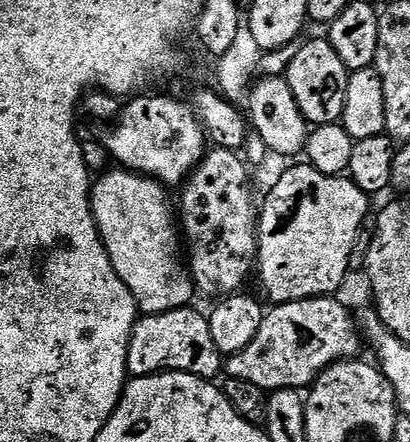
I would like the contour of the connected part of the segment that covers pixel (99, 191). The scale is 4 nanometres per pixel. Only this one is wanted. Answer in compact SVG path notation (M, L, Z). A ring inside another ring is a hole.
M115 169L108 171L92 185L92 216L96 219L96 228L106 253L114 265L114 273L122 277L129 295L143 314L157 315L170 309L182 309L193 302L194 284L182 254L182 231L177 216L168 208L168 195L164 184L156 179L134 171Z

